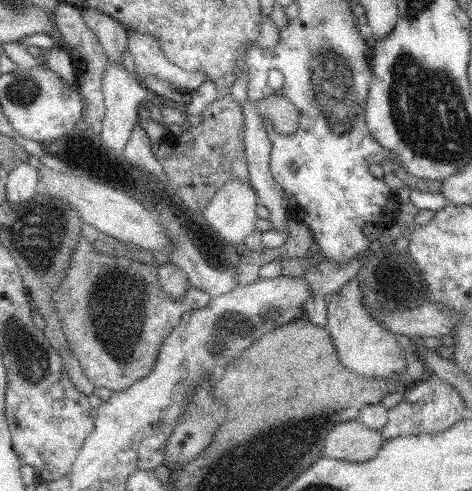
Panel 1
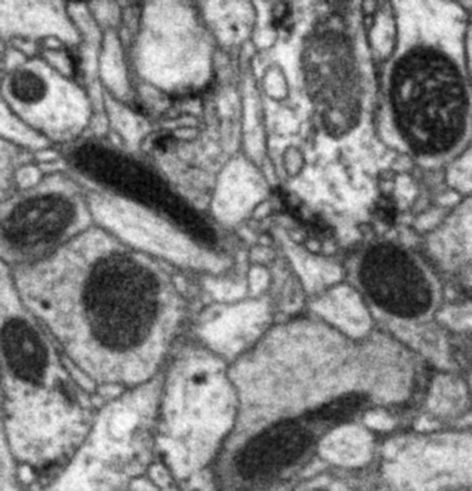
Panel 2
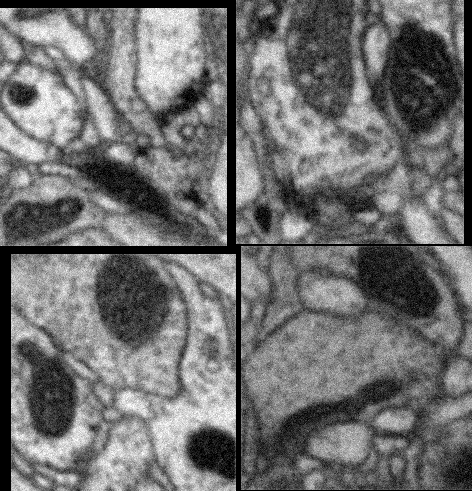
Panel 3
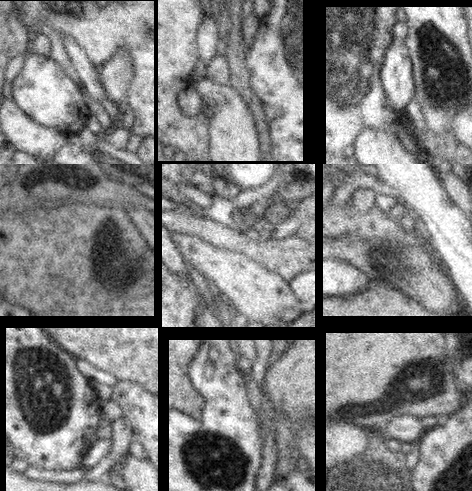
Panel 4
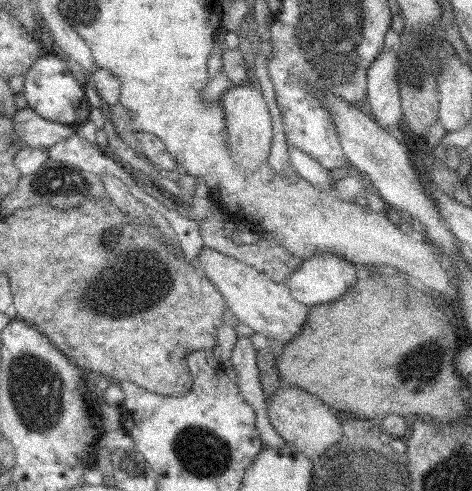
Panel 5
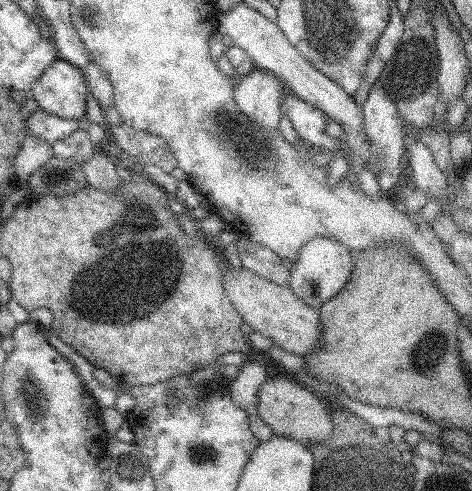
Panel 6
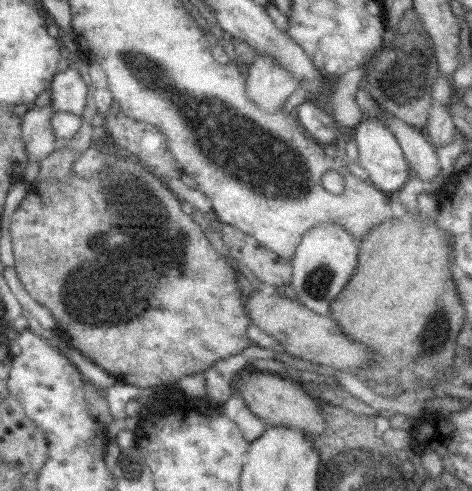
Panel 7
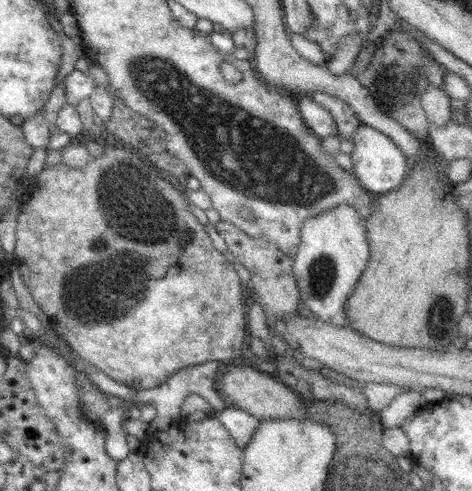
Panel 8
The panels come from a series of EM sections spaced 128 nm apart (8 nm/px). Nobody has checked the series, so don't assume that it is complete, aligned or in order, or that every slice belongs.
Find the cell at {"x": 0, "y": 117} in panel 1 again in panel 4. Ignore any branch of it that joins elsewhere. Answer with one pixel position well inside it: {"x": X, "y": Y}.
{"x": 25, "y": 136}

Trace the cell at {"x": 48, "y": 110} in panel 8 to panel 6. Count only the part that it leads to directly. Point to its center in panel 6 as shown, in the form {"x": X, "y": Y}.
{"x": 34, "y": 153}

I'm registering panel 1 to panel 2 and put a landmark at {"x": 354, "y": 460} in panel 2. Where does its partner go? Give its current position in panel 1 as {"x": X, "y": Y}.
{"x": 354, "y": 460}

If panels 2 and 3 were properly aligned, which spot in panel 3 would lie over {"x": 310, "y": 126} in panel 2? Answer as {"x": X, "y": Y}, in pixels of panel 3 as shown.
{"x": 302, "y": 124}

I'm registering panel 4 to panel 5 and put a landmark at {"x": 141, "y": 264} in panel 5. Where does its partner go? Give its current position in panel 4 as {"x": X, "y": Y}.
{"x": 137, "y": 252}

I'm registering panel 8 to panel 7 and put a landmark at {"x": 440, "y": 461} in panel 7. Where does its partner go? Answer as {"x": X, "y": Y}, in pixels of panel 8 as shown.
{"x": 440, "y": 461}

